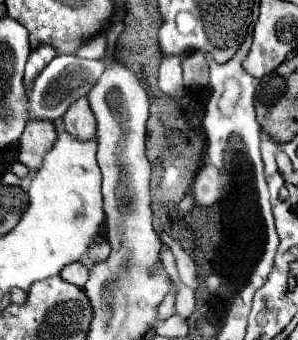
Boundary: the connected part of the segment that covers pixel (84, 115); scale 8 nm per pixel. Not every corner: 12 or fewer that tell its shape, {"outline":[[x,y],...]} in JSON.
{"outline":[[87,97],[63,117],[65,131],[77,139],[95,137],[95,117]]}

